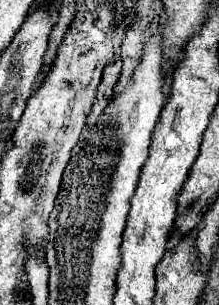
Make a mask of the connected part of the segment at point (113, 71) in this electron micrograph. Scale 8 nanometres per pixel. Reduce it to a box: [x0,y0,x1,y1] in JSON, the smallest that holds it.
[100,56,122,98]

